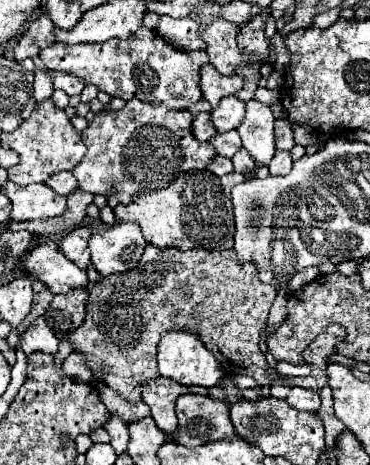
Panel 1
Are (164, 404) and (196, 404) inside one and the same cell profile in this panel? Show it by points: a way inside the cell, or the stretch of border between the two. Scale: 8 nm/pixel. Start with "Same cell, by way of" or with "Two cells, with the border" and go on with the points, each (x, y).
Two cells, with the border (172, 439), (173, 436), (177, 433), (177, 430), (179, 429), (177, 415), (175, 412), (176, 399), (180, 395), (190, 394)

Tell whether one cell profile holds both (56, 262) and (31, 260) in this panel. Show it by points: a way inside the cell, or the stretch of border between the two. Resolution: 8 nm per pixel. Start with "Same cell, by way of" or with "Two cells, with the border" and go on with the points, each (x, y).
Same cell, by way of (43, 263)

